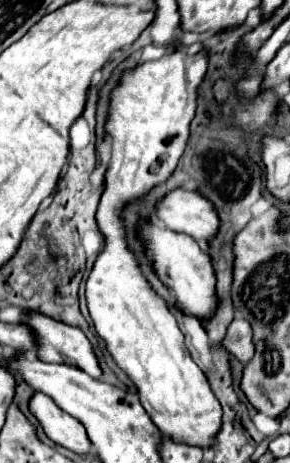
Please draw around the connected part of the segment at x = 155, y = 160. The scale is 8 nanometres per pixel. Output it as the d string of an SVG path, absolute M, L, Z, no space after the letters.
M171 44L165 48L163 58L153 62L143 62L139 66L123 70L119 84L111 90L109 96L109 112L105 118L105 134L111 138L111 158L107 162L105 172L105 190L97 208L97 228L103 234L105 248L97 256L89 278L85 282L85 298L91 320L95 324L97 336L105 342L107 352L111 354L113 362L129 376L135 384L139 400L155 426L169 438L177 442L187 442L195 446L213 446L215 434L221 426L221 404L209 388L207 376L203 370L193 362L183 332L175 316L171 314L165 298L161 298L151 284L147 282L145 274L141 272L137 256L129 250L127 232L125 232L125 218L123 210L133 200L143 200L153 188L167 182L167 178L177 168L177 162L187 146L189 140L189 124L195 116L197 108L197 88L207 74L207 50L201 48L197 54L183 52L179 46Z

